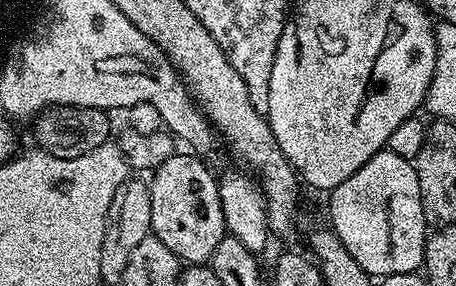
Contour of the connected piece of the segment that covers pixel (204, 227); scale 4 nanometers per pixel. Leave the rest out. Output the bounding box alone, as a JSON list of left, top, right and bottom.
[150,155,225,265]

